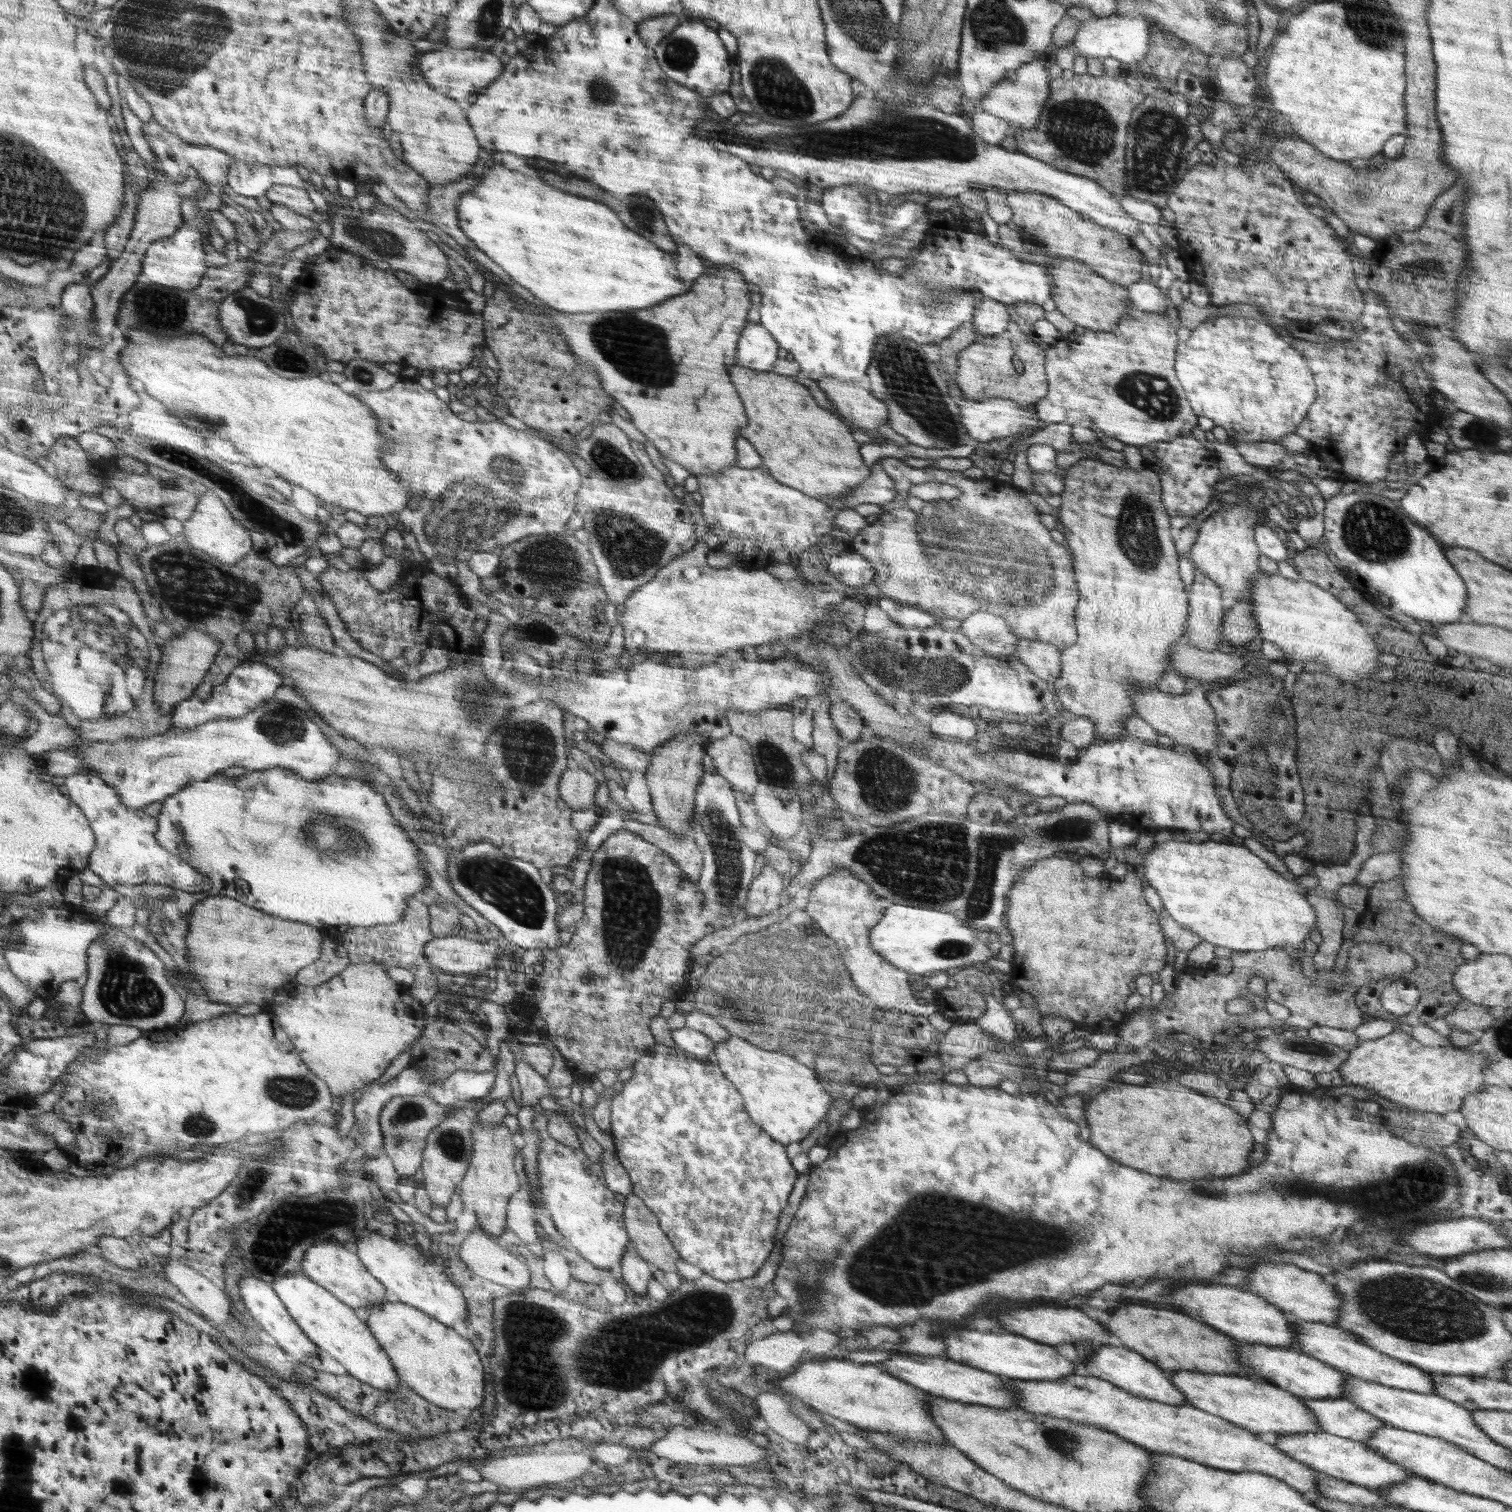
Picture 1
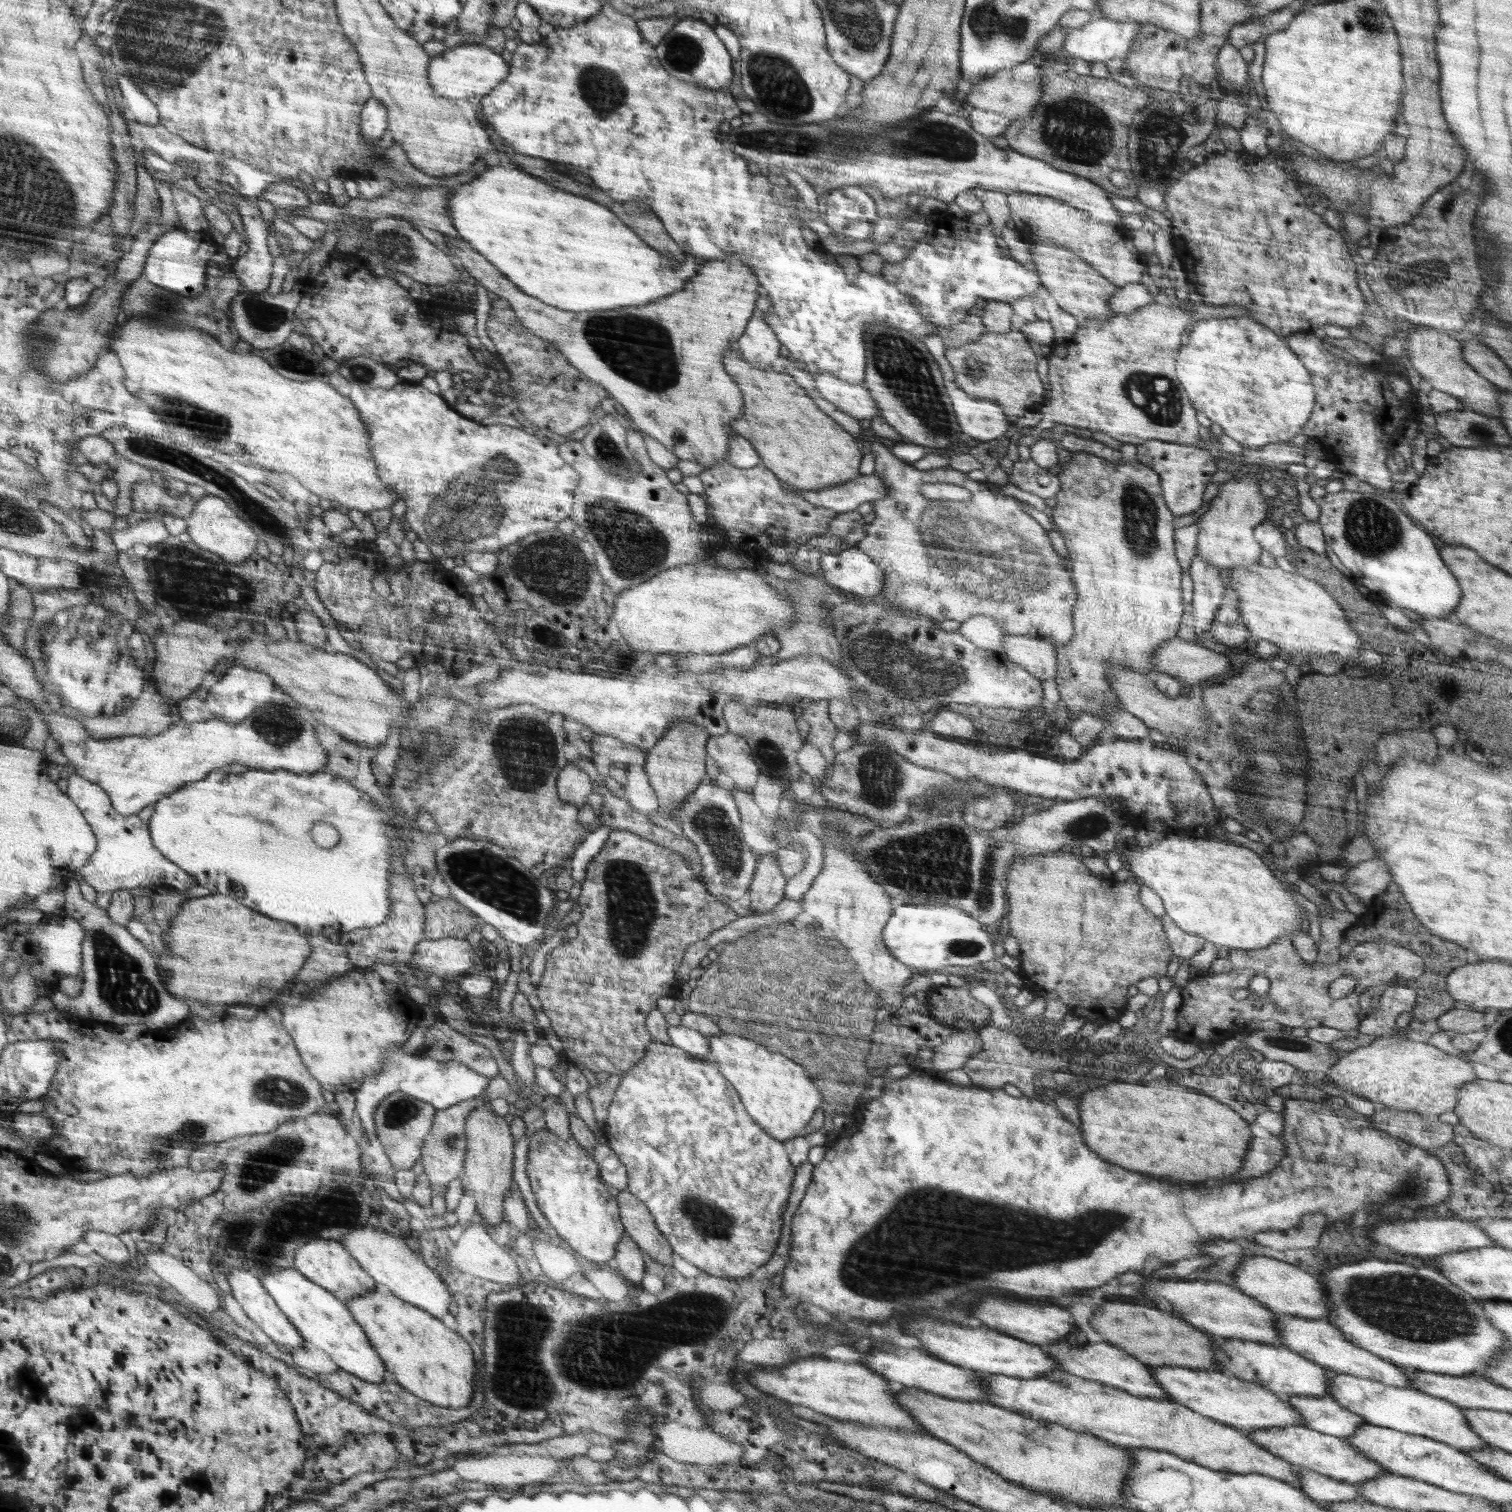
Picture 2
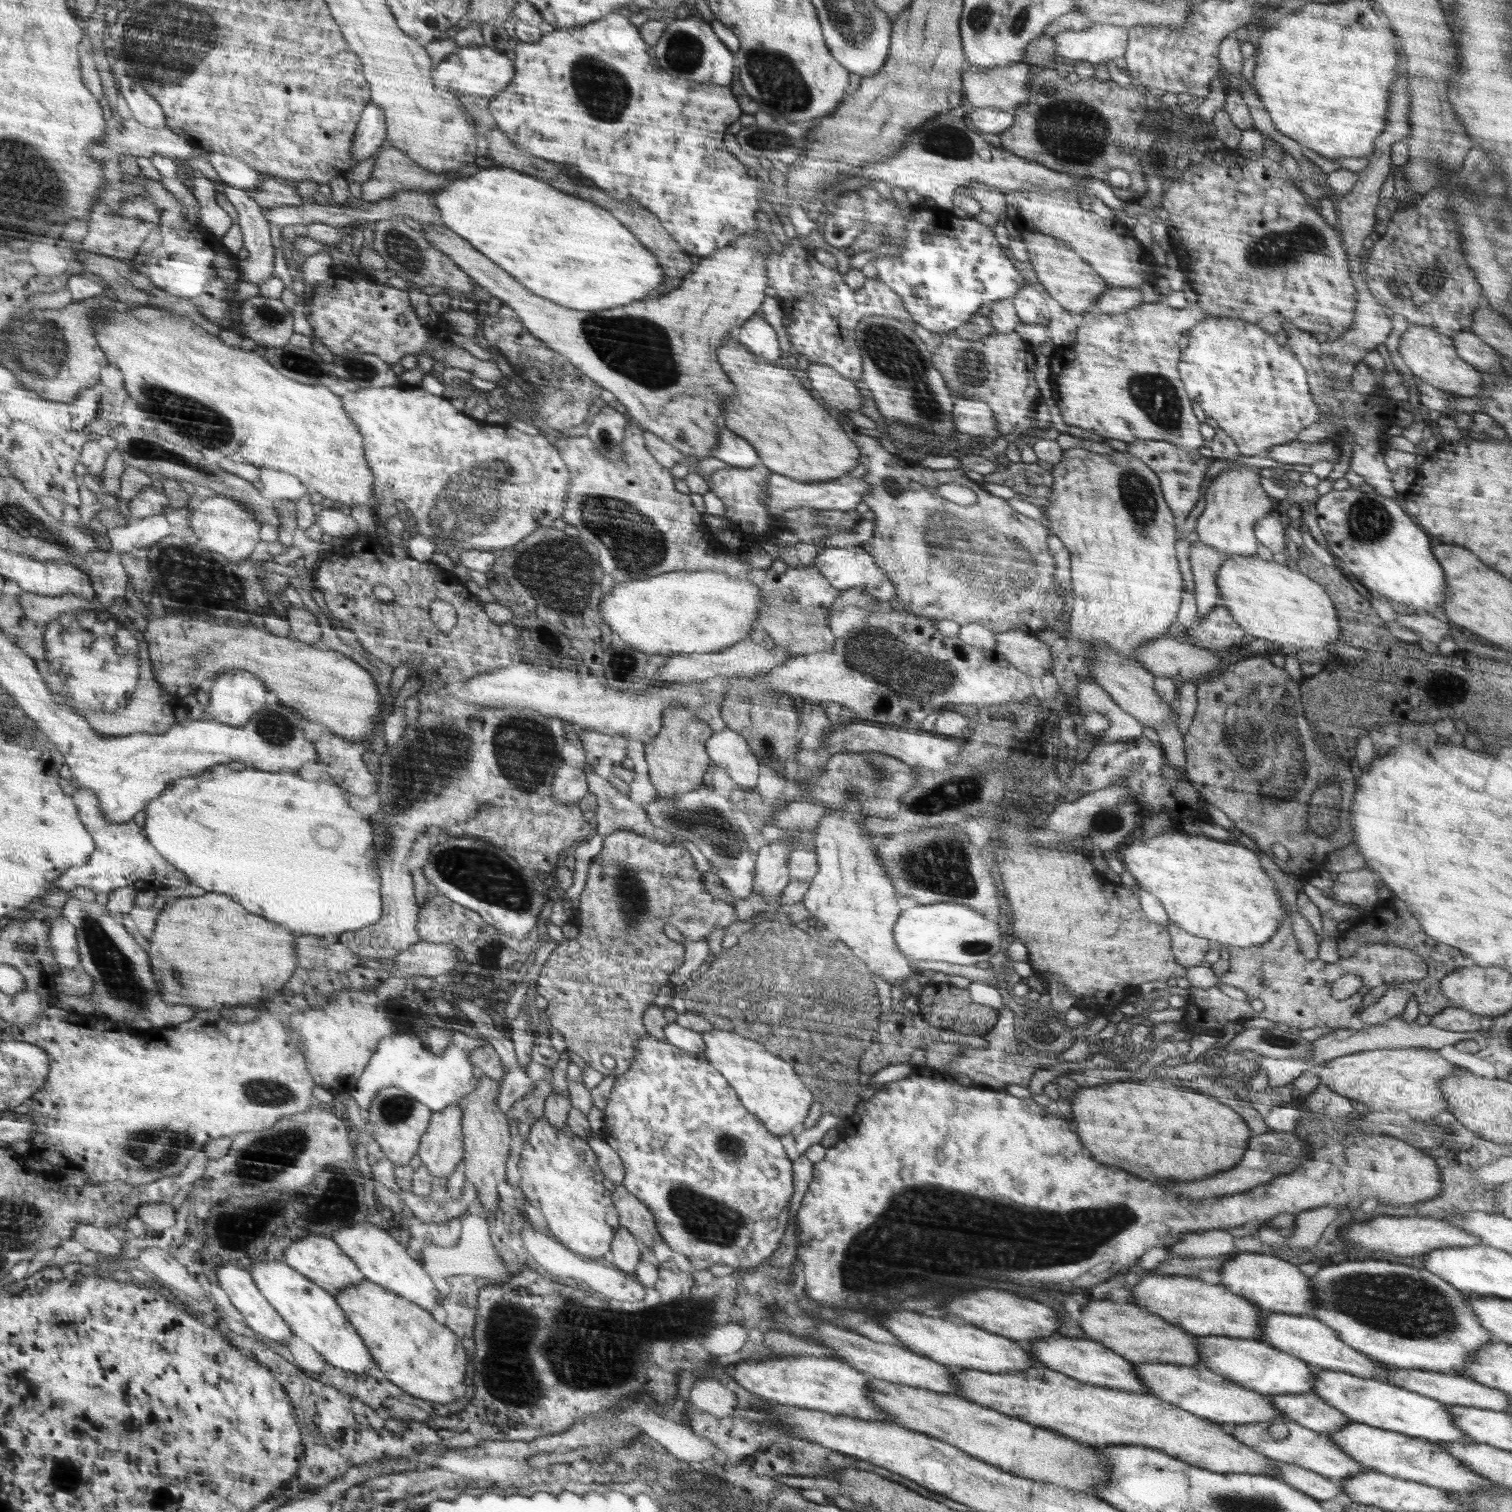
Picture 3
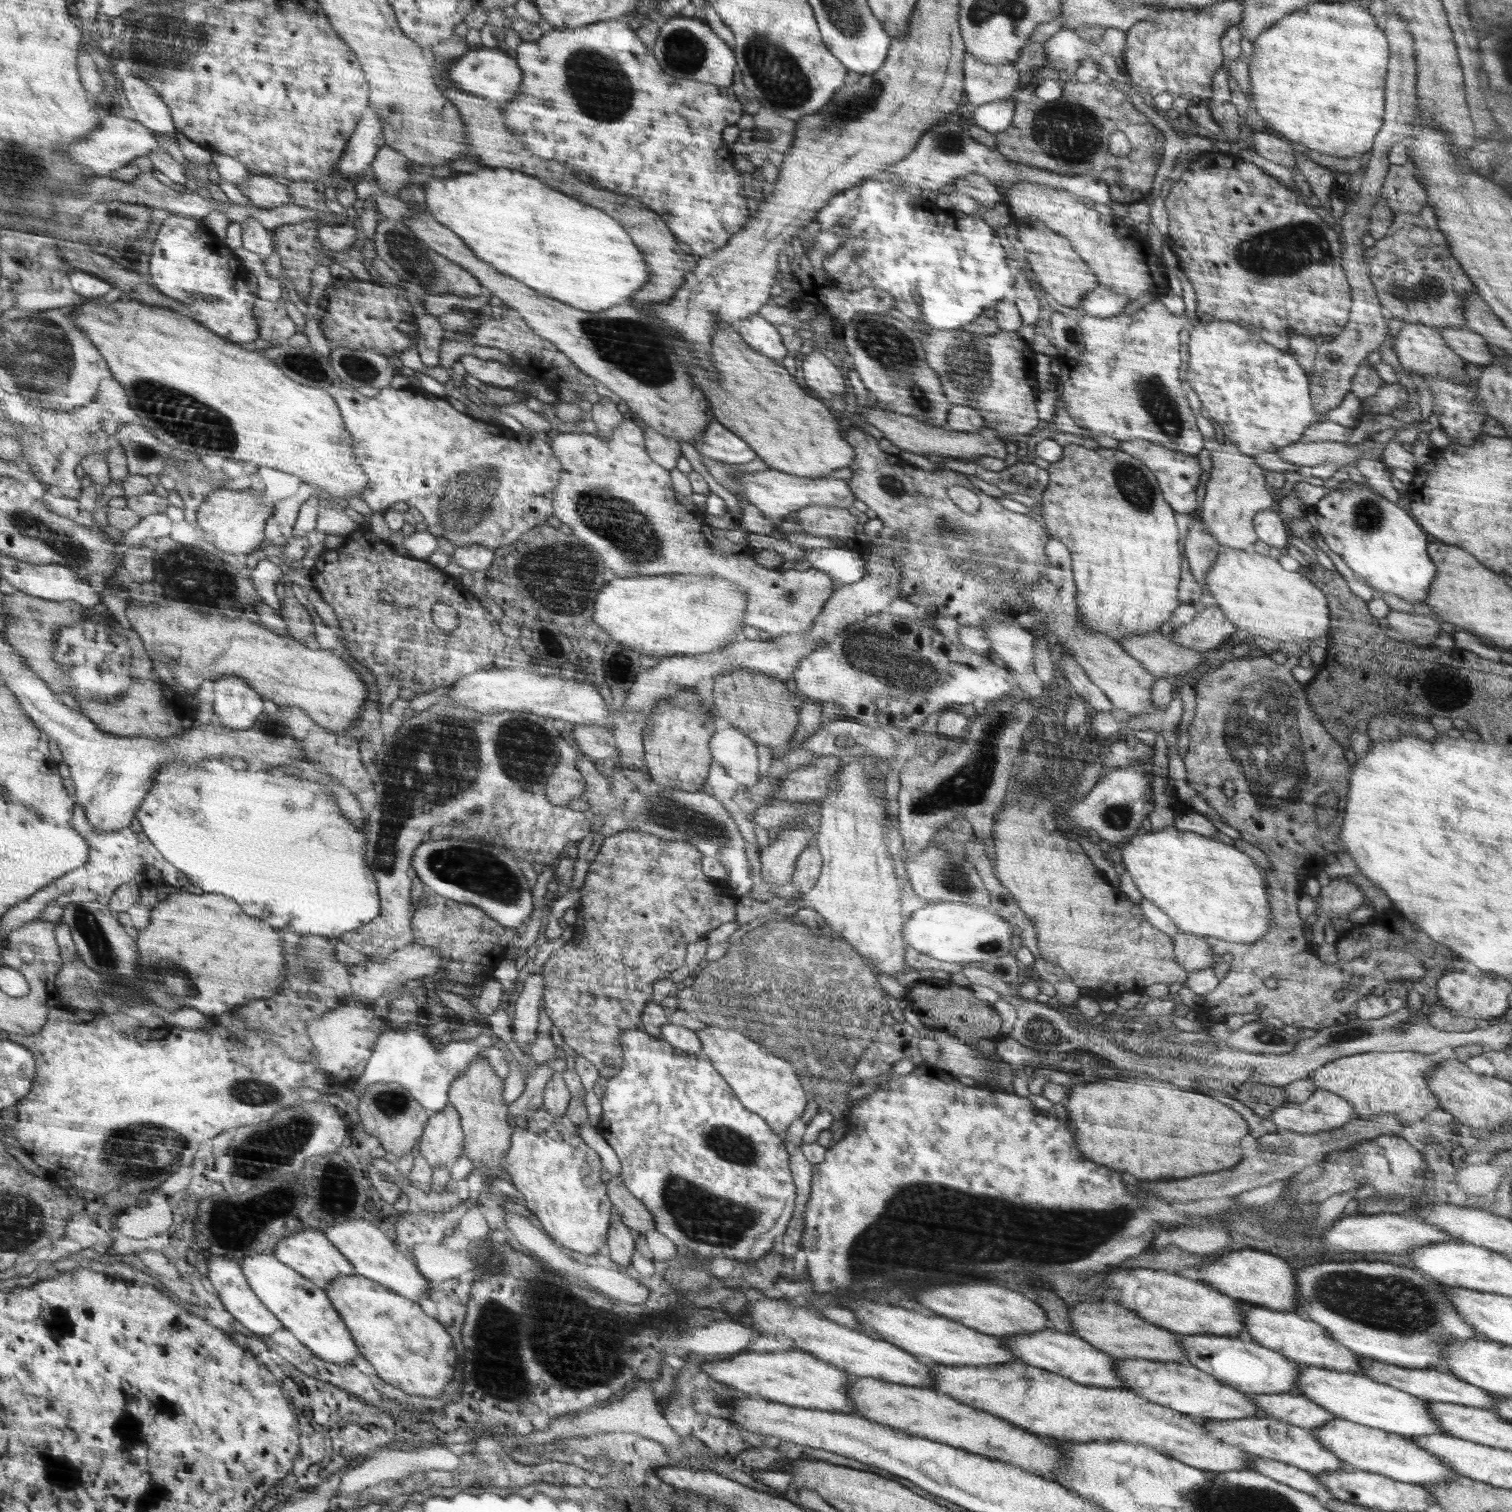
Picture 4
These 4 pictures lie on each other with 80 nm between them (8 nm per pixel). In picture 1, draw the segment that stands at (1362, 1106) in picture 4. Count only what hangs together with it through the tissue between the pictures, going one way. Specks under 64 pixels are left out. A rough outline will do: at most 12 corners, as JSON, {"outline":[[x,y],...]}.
{"outline":[[1404,1031],[1362,1040],[1349,1085],[1444,1115],[1485,1090],[1485,1054]]}

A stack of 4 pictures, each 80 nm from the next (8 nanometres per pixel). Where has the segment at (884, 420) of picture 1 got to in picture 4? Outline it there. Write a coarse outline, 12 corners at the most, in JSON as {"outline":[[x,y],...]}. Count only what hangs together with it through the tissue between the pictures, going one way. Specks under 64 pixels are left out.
{"outline":[[820,351],[804,355],[807,388],[818,397],[842,395],[838,368]]}

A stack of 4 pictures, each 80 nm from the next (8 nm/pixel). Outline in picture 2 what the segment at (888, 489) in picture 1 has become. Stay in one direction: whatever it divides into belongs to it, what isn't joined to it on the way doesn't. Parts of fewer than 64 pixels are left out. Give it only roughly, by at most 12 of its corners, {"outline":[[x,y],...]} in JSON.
{"outline":[[874,472],[820,490],[797,489],[814,506],[838,513],[887,493],[882,475]]}

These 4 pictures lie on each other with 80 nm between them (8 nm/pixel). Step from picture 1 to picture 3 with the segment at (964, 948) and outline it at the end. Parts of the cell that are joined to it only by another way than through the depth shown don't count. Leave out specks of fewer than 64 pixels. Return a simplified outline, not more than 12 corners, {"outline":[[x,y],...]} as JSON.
{"outline":[[917,905],[894,942],[916,961],[984,964],[1002,951],[996,921],[969,906]]}

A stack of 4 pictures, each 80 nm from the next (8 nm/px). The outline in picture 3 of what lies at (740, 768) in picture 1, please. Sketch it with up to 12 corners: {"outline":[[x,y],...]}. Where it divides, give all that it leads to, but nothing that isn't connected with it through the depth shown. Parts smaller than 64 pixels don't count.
{"outline":[[725,728],[706,741],[716,766],[755,790],[759,762],[740,734]]}

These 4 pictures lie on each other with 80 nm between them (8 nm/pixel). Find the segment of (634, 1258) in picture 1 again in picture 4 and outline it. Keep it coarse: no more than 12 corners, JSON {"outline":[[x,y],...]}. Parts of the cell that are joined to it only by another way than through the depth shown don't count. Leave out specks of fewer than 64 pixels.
{"outline":[[614,1210],[609,1230],[609,1257],[630,1266],[636,1233]]}

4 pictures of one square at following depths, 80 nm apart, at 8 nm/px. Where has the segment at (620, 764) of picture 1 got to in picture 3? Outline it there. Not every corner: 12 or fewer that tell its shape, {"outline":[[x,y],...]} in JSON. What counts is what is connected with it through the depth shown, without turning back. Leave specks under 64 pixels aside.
{"outline":[[595,729],[578,734],[588,758],[628,764],[625,739]]}

